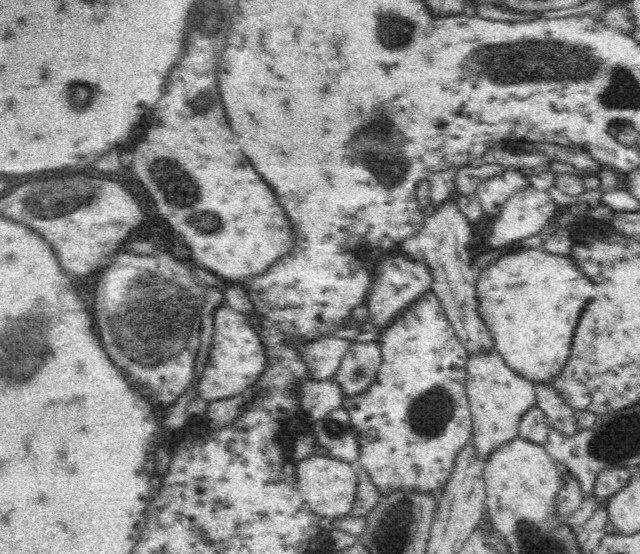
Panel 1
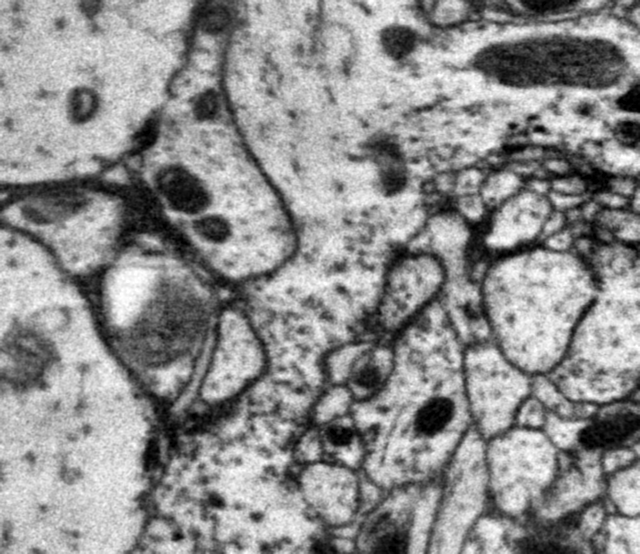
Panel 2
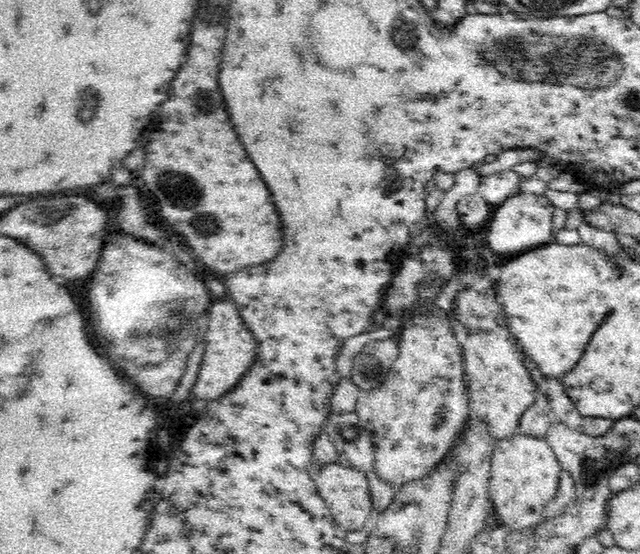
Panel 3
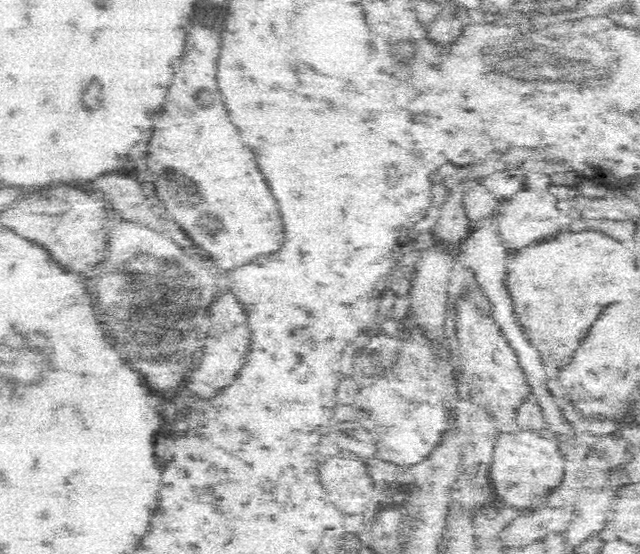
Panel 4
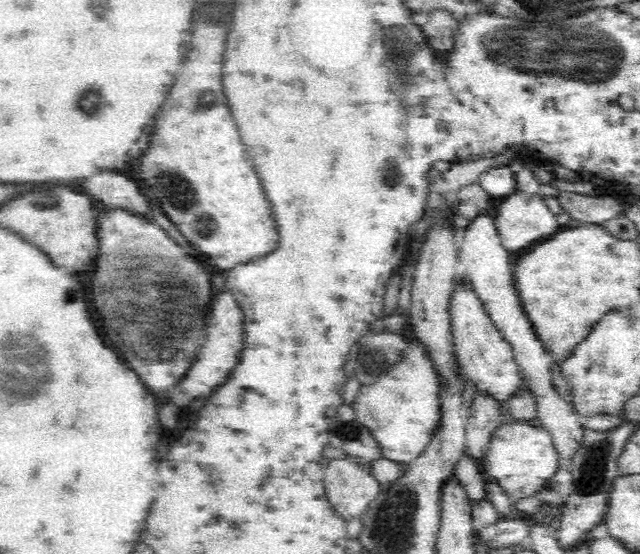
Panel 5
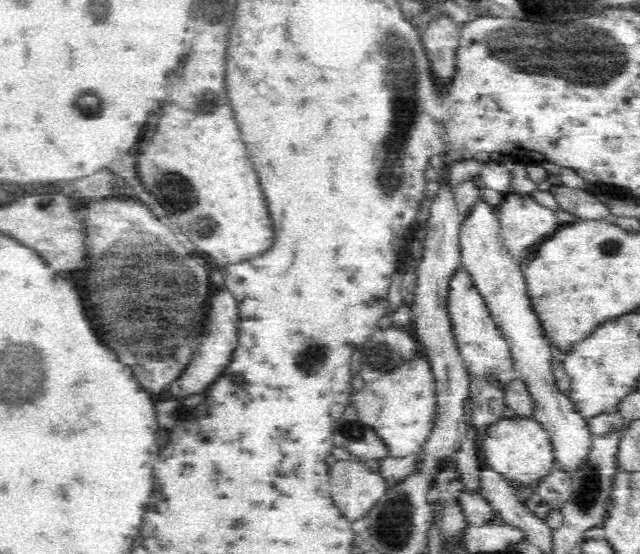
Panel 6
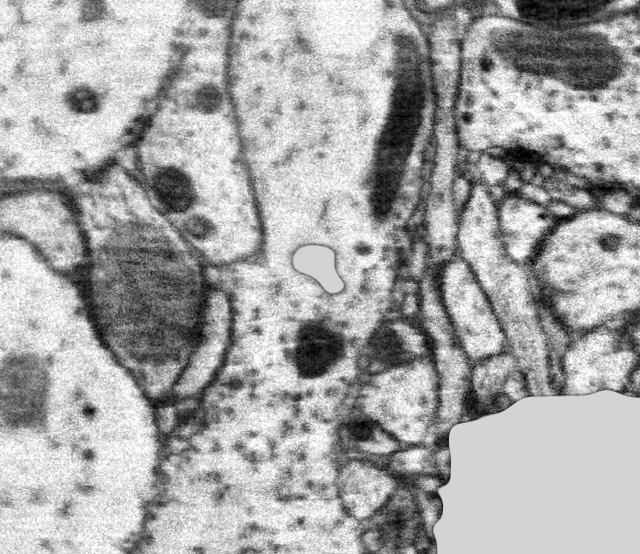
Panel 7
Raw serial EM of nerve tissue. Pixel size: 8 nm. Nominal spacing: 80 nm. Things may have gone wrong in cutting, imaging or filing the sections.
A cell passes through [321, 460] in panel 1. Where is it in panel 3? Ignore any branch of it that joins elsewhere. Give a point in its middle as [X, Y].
[346, 492]

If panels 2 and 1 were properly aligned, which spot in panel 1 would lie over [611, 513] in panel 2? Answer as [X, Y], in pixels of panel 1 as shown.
[608, 536]

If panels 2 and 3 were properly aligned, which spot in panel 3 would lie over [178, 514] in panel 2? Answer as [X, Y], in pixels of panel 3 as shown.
[184, 514]

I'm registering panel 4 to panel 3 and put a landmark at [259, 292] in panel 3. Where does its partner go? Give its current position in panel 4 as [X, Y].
[259, 289]

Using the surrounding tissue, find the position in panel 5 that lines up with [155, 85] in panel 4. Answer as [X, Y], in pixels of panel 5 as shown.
[155, 86]

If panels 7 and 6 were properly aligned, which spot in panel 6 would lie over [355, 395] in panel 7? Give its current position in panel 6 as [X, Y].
[352, 397]

